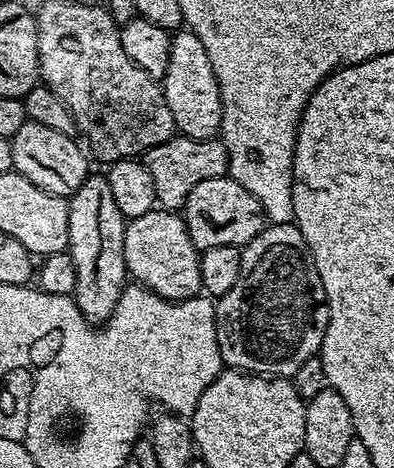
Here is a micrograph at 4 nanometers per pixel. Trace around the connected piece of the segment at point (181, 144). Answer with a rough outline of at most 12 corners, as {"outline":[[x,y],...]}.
{"outline":[[177,134],[145,151],[156,202],[179,212],[194,185],[228,175],[219,138]]}

